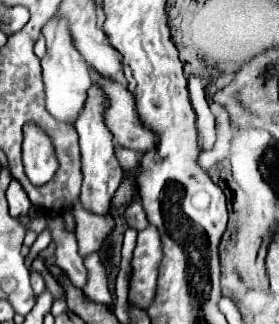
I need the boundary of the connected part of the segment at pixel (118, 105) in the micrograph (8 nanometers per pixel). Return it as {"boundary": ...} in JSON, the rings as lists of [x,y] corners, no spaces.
{"boundary":[[[91,69],[91,77],[93,77],[93,83],[105,93],[107,107],[103,111],[103,119],[113,139],[119,145],[129,147],[137,153],[145,153],[153,149],[153,145],[157,143],[157,137],[155,133],[151,133],[147,127],[139,123],[133,95],[125,89],[125,85],[119,81],[109,81],[109,77],[101,77],[93,69]]]}

